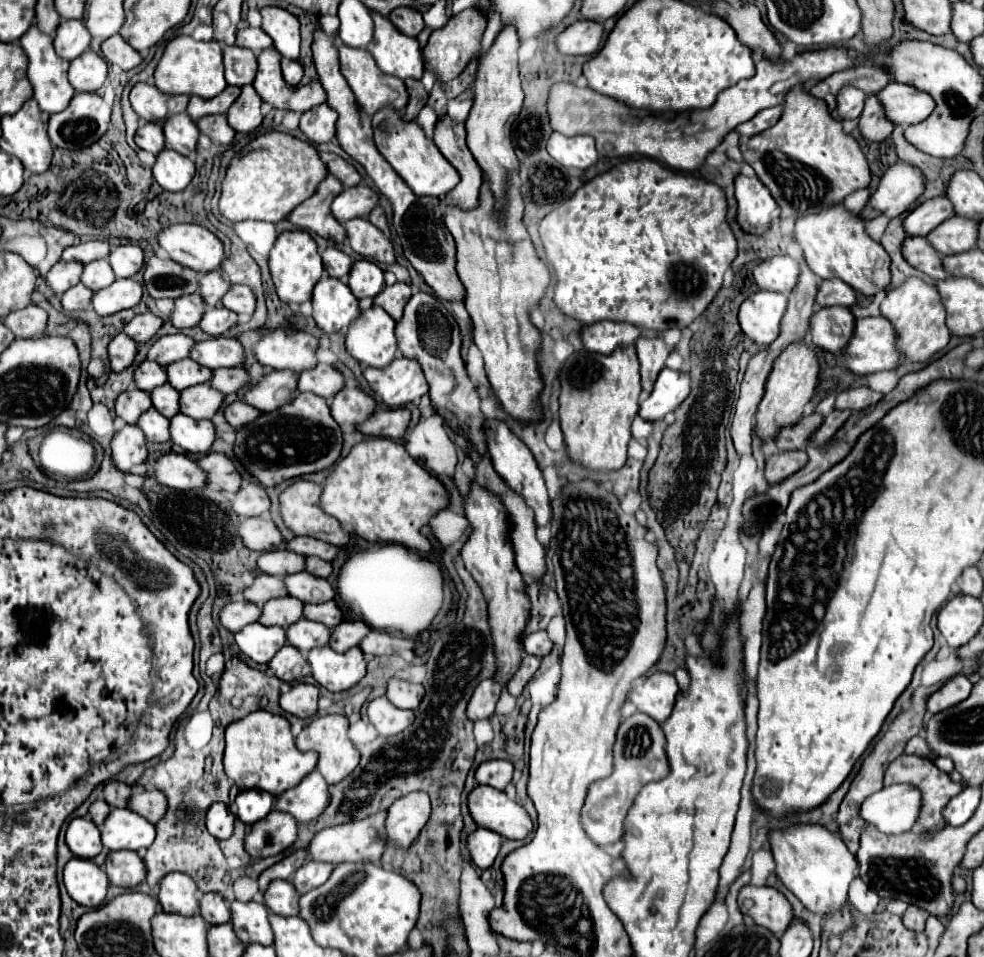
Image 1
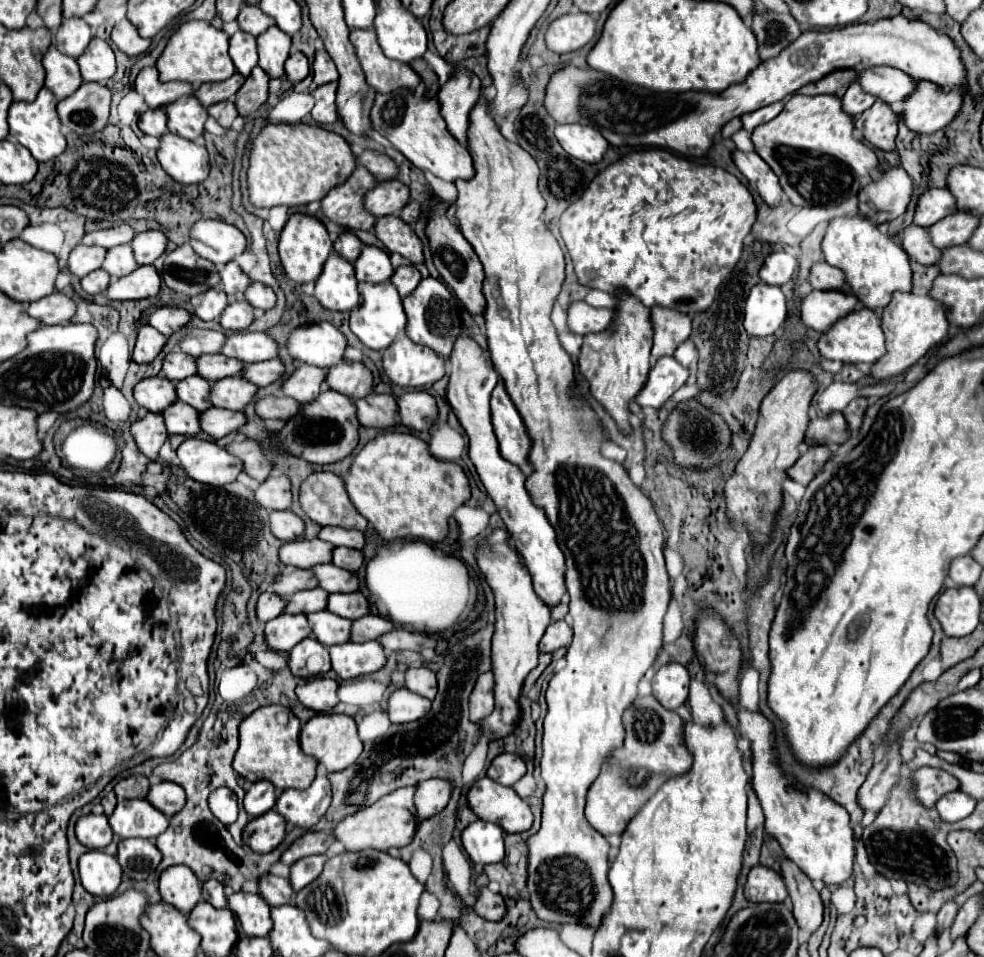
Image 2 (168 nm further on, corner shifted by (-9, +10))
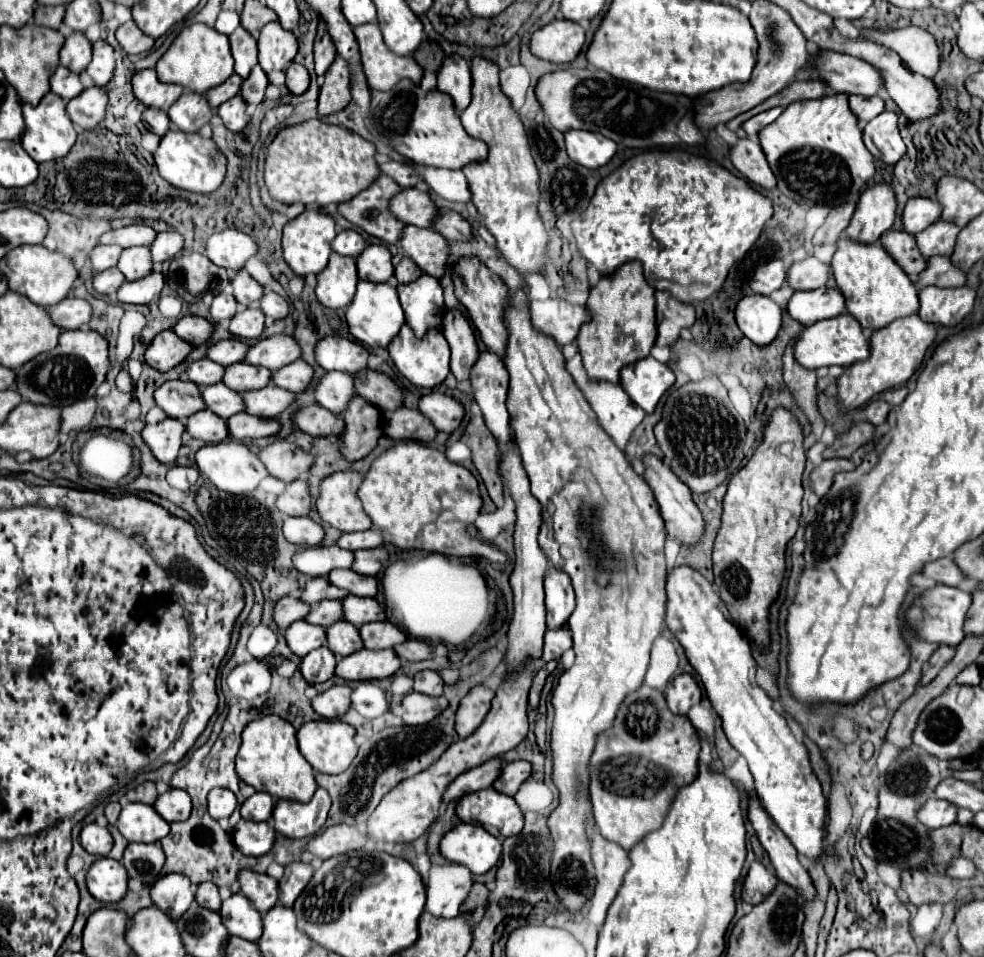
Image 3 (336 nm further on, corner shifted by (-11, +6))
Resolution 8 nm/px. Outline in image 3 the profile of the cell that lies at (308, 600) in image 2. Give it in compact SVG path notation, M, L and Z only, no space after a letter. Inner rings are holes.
M322 601L318 607L312 607L312 611L306 617L308 623L316 623L322 627L334 625L336 621L342 621L342 619L344 619L342 601Z

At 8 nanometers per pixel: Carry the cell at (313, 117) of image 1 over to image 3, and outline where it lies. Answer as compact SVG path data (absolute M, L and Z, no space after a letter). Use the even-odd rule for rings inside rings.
M338 55L332 63L332 69L328 69L328 73L324 77L326 77L326 81L320 87L320 97L318 97L318 113L332 115L332 113L344 109L352 101L352 97L350 97L350 67Z

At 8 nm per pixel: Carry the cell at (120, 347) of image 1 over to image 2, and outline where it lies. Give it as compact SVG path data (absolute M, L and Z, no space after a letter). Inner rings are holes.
M142 325L140 331L138 331L138 337L136 337L136 347L134 347L134 353L132 353L132 361L150 363L160 353L164 343L166 343L166 337L162 333L158 333L150 325Z

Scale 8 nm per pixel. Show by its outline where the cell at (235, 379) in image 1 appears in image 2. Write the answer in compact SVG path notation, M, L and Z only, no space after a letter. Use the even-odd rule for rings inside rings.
M268 359L268 361L260 361L260 363L244 363L242 369L242 379L254 383L256 387L264 387L272 381L276 381L282 375L284 367L280 363L280 359Z

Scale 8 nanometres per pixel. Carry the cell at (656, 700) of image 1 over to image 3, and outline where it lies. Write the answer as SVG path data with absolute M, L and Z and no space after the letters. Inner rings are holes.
M678 675L674 677L668 687L664 689L666 701L668 701L668 709L676 715L686 715L690 711L690 707L698 705L702 699L702 691L696 683L696 679L692 675Z

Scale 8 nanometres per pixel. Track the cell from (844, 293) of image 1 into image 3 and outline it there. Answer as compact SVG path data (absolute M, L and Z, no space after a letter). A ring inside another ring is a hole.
M816 257L794 261L786 269L786 281L794 291L808 291L824 287L830 277L830 267L820 263Z

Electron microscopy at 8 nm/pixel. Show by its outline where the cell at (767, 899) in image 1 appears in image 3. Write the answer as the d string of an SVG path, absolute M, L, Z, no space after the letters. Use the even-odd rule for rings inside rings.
M752 861L742 885L742 901L748 905L756 905L764 901L766 895L774 891L776 883L778 879L760 861Z

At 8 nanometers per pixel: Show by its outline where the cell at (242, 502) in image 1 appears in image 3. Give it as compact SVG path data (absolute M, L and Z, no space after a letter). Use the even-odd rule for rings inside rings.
M298 479L294 483L288 483L286 491L276 501L278 509L286 515L308 515L312 509L312 499L308 491L308 481Z

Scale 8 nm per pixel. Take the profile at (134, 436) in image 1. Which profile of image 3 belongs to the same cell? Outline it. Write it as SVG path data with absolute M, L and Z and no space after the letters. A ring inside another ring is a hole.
M164 419L156 425L146 425L142 431L142 437L146 445L152 449L154 457L162 463L174 463L178 457L184 435L184 423L180 419Z

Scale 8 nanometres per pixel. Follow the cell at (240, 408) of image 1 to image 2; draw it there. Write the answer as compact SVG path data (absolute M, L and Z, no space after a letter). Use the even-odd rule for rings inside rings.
M268 395L256 401L256 415L260 415L260 419L288 419L298 413L298 407L302 405L290 397Z

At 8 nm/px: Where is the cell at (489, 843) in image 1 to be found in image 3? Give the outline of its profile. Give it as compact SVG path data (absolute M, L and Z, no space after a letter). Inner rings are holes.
M458 823L440 839L438 851L446 861L460 863L474 875L482 875L498 863L502 845L484 827Z

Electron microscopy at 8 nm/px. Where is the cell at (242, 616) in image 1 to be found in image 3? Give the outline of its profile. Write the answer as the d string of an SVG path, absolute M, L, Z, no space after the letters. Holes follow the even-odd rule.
M284 597L276 603L276 609L274 609L274 621L278 623L278 627L284 631L288 625L292 625L294 621L302 621L308 613L310 605L300 601L300 599L294 599L294 597Z

